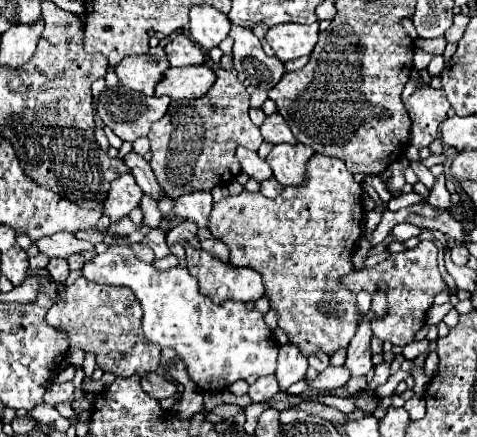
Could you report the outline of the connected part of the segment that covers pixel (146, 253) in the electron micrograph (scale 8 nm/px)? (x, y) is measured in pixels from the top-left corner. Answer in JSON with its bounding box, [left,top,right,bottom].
[131,243,155,263]

